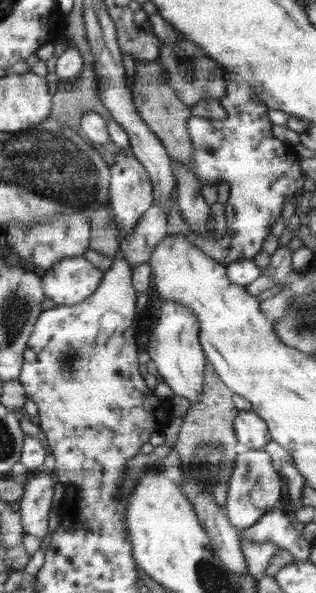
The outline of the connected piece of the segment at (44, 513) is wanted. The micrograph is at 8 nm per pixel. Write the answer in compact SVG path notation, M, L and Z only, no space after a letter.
M42 467L31 475L29 483L24 487L24 495L20 501L20 519L25 535L43 538L48 533L48 518L53 505L55 481L49 471Z

